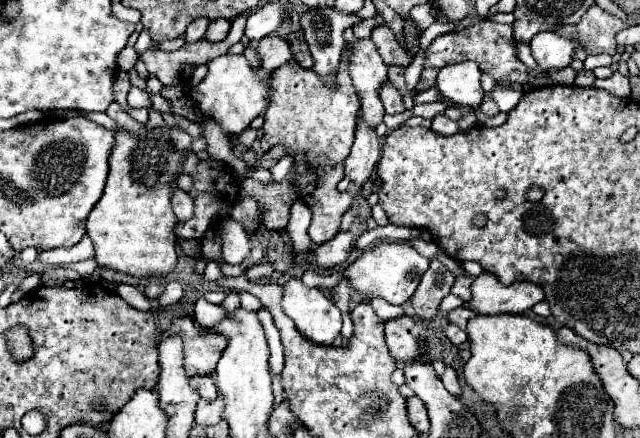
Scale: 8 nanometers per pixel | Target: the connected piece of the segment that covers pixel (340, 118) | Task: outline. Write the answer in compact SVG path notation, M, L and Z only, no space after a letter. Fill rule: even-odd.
M344 51L338 69L338 87L330 89L318 75L310 69L298 65L282 65L270 75L268 109L264 111L266 121L262 127L262 149L270 151L276 145L286 149L286 155L294 159L294 165L286 179L280 183L261 183L247 178L240 183L240 195L250 197L260 207L260 223L266 229L284 229L290 219L290 207L302 201L312 211L312 225L308 229L310 239L320 245L338 233L340 219L352 205L354 197L350 193L340 193L336 185L342 179L342 163L350 153L352 137L356 131L360 99L348 75L348 51Z

